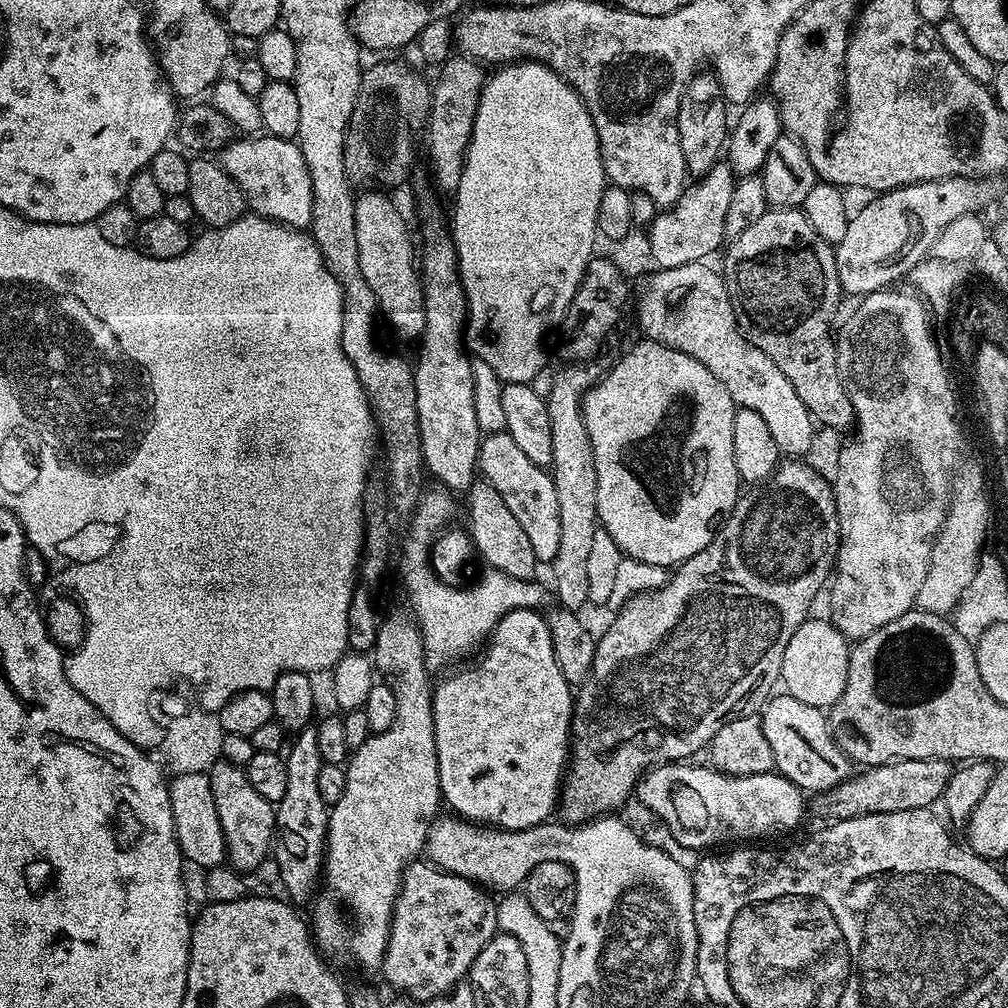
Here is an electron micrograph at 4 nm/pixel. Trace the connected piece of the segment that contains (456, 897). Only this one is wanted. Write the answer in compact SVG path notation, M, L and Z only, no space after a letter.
M417 858L404 869L400 892L392 907L392 925L384 955L382 973L397 988L397 993L423 1002L448 992L469 975L472 963L483 947L497 935L496 903L489 893L472 880L442 872L423 859Z

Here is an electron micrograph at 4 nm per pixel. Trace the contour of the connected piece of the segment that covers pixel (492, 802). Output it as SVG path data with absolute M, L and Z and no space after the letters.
M515 608L506 613L496 624L486 647L479 653L480 665L477 668L460 668L449 676L435 681L432 690L432 717L434 718L434 742L438 758L438 774L440 775L440 794L445 805L448 804L453 813L461 820L470 820L493 828L529 828L535 824L543 824L548 816L557 811L560 799L560 785L564 779L568 757L570 755L570 737L572 735L572 705L574 703L573 685L562 678L558 670L558 658L554 650L552 635L548 629L548 621L537 609Z

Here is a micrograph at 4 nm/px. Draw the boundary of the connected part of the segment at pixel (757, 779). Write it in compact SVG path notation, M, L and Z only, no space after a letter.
M660 762L647 769L636 783L635 799L640 799L646 807L652 808L655 818L672 832L677 841L686 848L712 850L723 840L732 842L756 842L759 836L771 832L788 832L800 824L804 816L805 793L794 782L773 770L749 776L730 776L719 768L692 764L696 762Z

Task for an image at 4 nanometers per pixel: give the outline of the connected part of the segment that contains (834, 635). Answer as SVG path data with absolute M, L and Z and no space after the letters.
M809 618L794 630L790 642L786 642L786 654L782 654L780 680L783 691L789 696L806 702L821 710L831 709L834 702L846 690L848 681L848 654L850 641L834 627L831 619L815 620Z

